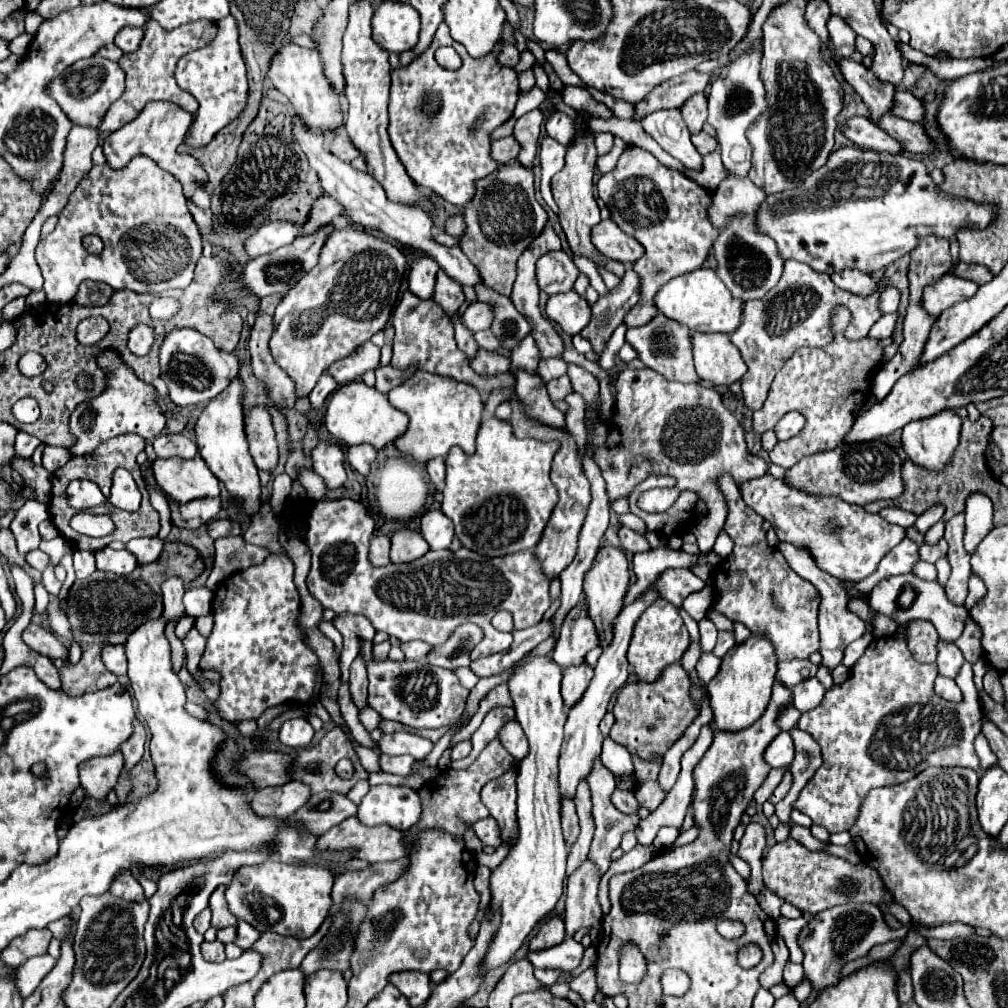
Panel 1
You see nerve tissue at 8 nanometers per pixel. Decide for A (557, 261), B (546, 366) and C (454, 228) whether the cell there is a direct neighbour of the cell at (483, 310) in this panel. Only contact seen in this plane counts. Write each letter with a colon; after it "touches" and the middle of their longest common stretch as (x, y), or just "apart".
A: apart
B: apart
C: apart

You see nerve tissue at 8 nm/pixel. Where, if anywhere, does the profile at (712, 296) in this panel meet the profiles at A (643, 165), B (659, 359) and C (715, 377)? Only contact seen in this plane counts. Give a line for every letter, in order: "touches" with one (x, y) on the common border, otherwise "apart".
A: touches (669, 281)
B: touches (675, 320)
C: touches (710, 332)

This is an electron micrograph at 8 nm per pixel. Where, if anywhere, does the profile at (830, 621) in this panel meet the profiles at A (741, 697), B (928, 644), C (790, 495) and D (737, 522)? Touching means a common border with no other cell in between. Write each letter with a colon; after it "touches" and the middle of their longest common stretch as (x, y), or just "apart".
A: apart
B: apart
C: touches (813, 559)
D: touches (811, 584)

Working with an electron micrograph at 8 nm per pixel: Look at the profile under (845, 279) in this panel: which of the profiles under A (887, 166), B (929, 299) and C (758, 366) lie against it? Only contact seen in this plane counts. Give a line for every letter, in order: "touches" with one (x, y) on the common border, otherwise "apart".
A: touches (852, 268)
B: apart
C: touches (848, 290)

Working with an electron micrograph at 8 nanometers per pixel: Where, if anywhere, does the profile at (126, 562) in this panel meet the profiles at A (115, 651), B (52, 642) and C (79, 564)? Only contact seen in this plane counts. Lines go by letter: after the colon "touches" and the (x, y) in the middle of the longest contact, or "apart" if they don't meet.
A: apart
B: apart
C: touches (95, 561)

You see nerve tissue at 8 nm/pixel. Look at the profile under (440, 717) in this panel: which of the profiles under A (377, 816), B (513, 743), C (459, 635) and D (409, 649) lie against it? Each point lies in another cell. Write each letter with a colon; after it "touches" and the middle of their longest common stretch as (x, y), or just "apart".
A: apart
B: apart
C: touches (439, 666)
D: touches (415, 660)

